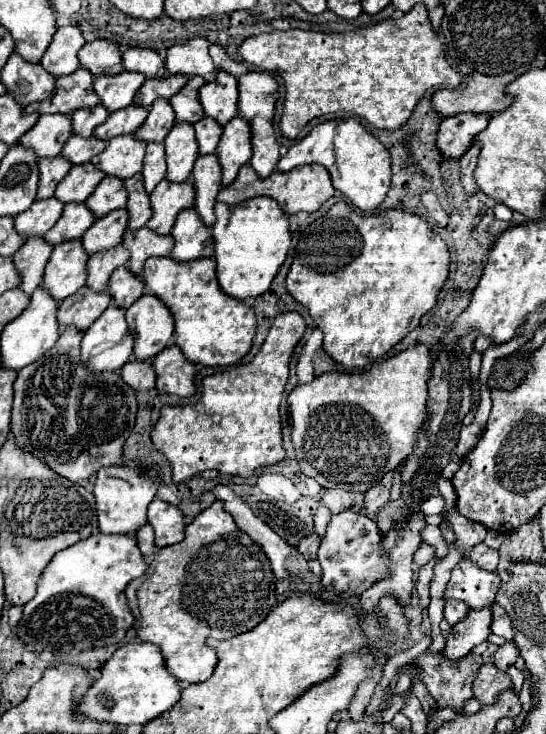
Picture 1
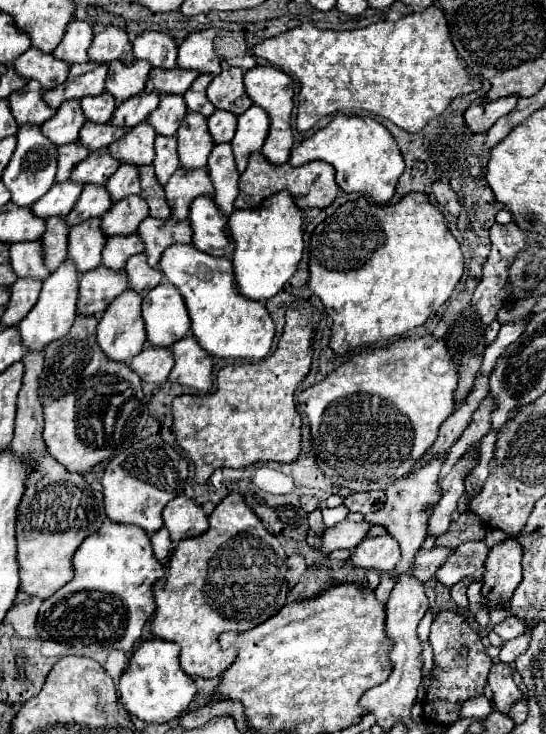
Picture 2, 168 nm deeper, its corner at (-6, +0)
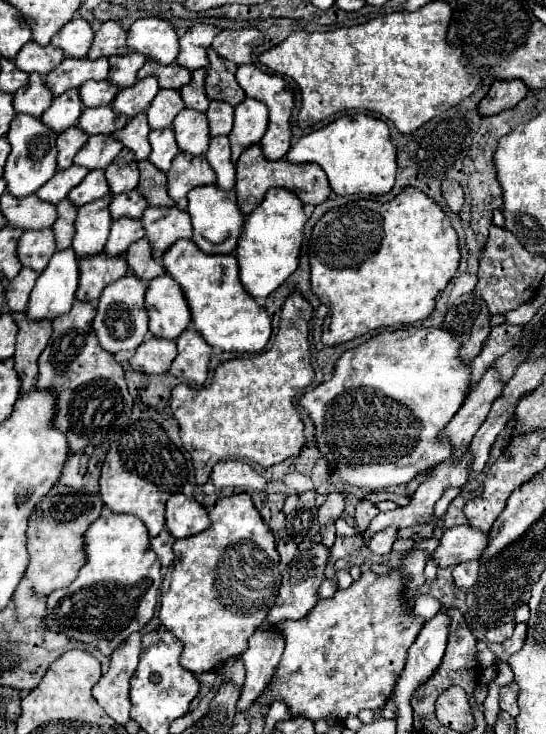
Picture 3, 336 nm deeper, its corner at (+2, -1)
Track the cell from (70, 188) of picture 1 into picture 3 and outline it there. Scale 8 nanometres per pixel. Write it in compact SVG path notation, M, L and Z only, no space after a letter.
M89 136L81 152L77 152L73 164L83 166L87 170L105 170L121 152L121 148L123 146L113 140L113 136Z

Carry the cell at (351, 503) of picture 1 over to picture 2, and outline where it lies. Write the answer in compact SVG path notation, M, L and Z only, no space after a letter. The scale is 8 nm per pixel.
M369 491L369 493L353 493L343 503L353 513L375 513L385 505L385 491Z

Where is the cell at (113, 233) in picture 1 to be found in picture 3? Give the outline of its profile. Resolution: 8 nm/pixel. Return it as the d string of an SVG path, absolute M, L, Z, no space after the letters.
M133 190L129 194L115 194L109 204L109 212L111 212L113 220L119 220L119 218L139 220L145 208L147 208L145 198L137 190Z

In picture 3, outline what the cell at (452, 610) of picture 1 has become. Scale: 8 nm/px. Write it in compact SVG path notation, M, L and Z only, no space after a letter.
M471 560L471 562L461 562L453 568L453 582L459 590L469 590L479 576L479 562Z

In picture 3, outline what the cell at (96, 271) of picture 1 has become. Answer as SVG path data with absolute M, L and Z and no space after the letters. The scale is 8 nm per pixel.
M115 220L111 224L111 232L105 244L105 254L109 256L123 256L127 248L141 240L145 236L145 230L141 228L139 220Z

